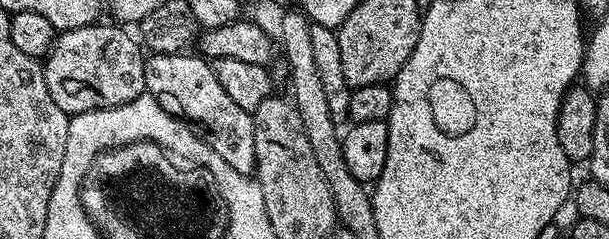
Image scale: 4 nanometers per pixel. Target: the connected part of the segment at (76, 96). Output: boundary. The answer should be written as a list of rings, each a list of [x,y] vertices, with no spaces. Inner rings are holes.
[[[104,24],[63,30],[47,57],[43,58],[42,68],[50,99],[70,115],[118,107],[146,92],[146,53],[141,42],[119,24]]]

